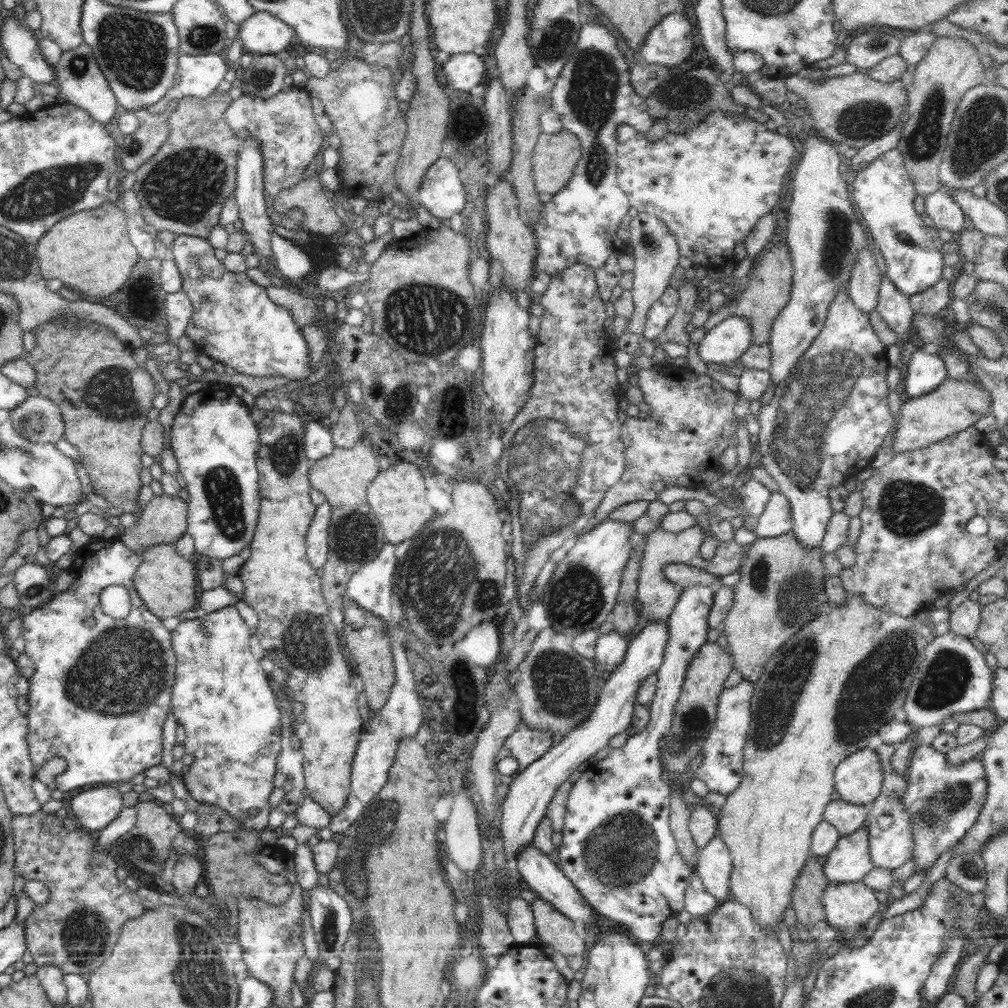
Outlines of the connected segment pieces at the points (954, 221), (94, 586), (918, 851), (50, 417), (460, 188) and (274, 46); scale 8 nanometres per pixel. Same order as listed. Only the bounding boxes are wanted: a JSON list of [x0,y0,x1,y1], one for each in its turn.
[[924,189,967,235],[20,531,176,792],[902,745,986,872],[10,396,65,443],[417,155,471,219],[236,12,295,56]]

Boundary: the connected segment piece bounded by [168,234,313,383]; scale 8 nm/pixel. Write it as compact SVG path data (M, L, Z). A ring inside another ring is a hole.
M176 235L169 254L181 274L181 291L188 296L193 306L192 318L185 329L185 336L192 340L198 353L203 353L222 365L228 365L237 374L266 378L281 376L290 382L304 382L313 374L310 348L301 329L292 317L290 309L277 305L268 297L266 287L252 281L246 273L232 272L214 255L214 248L204 238L198 236Z

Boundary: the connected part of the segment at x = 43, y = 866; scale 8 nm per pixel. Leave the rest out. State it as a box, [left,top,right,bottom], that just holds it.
[12,810,145,976]

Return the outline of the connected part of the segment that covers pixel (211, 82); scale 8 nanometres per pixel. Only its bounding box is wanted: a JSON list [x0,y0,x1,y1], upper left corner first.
[164,52,229,100]

